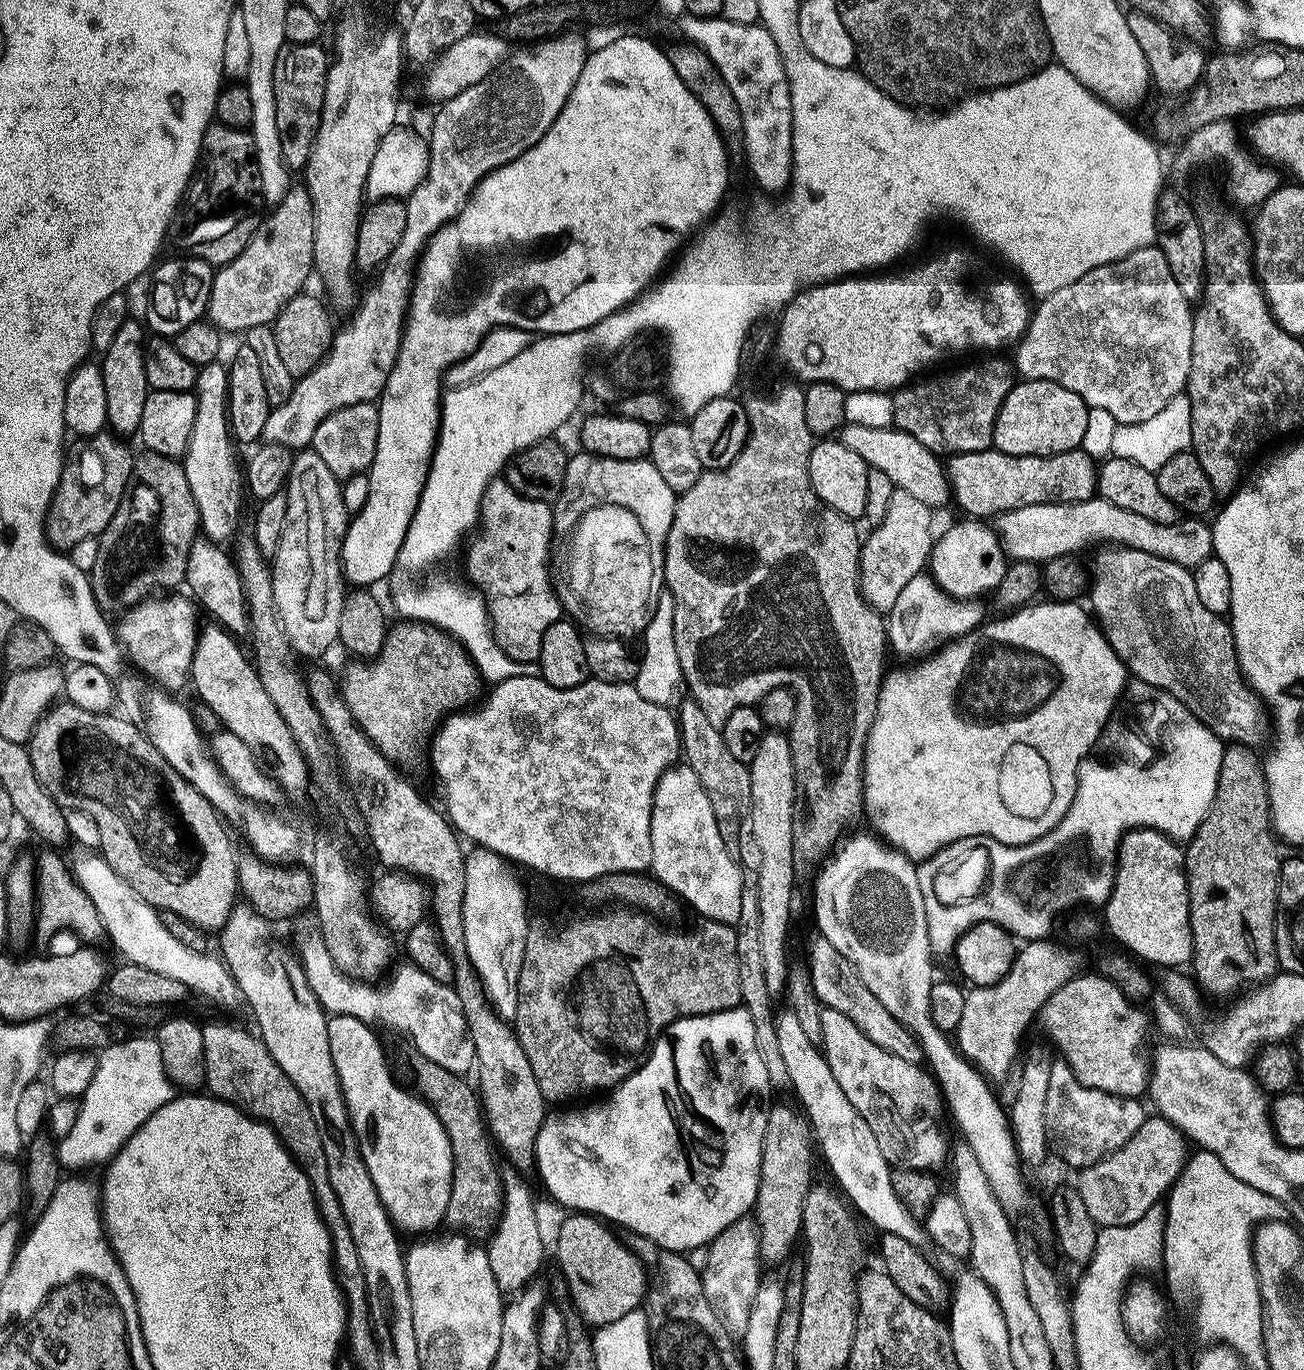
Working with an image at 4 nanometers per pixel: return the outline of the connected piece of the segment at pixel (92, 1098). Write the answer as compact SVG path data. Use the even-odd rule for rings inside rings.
M153 1037L114 1043L111 1047L101 1051L98 1058L97 1072L87 1092L80 1102L80 1112L74 1134L80 1136L83 1152L78 1156L78 1162L84 1166L87 1163L107 1165L115 1160L118 1153L160 1109L164 1109L170 1101L176 1098L175 1085L168 1077L166 1065L163 1062L162 1048Z

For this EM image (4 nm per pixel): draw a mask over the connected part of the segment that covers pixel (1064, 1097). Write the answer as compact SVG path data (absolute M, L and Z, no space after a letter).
M1056 1062L1052 1064L1052 1073L1050 1074L1050 1094L1046 1098L1046 1114L1048 1115L1048 1138L1051 1144L1051 1147L1054 1149L1055 1155L1056 1152L1069 1164L1070 1167L1076 1168L1075 1170L1083 1170L1094 1166L1098 1162L1105 1160L1107 1156L1114 1155L1118 1150L1122 1150L1129 1144L1129 1142L1139 1134L1144 1125L1146 1119L1146 1113L1144 1113L1143 1103L1140 1100L1127 1100L1121 1096L1115 1096L1114 1094L1106 1094L1102 1090L1094 1090L1090 1086L1086 1086L1082 1082L1078 1082L1078 1078L1074 1074L1074 1070L1070 1065L1063 1062Z

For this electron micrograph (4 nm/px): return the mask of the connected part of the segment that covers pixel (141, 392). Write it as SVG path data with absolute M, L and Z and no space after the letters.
M129 318L115 335L110 350L102 356L108 428L121 438L135 437L139 433L142 414L146 411L146 398L150 391L146 378L146 328L141 321L140 324L135 318Z

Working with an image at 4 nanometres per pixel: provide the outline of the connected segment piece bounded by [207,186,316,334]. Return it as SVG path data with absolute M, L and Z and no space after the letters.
M296 186L291 189L288 196L280 204L271 209L272 217L265 219L256 237L249 246L230 262L221 267L212 278L212 293L207 319L212 327L221 333L239 332L245 334L255 327L266 327L275 324L280 312L286 305L303 293L309 286L308 279L316 268L316 214L312 205L312 195L307 187Z

